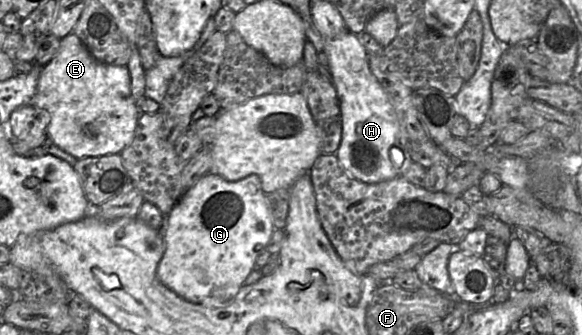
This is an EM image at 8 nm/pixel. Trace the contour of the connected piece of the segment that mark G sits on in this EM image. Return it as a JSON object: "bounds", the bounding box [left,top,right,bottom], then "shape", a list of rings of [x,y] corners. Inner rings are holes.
{"bounds":[157,172,273,308],"shape":[[[210,172],[185,190],[165,217],[164,253],[158,264],[157,277],[162,284],[192,303],[210,308],[224,307],[233,301],[241,286],[245,285],[273,231],[270,204],[259,176],[252,174],[231,182]]]}

